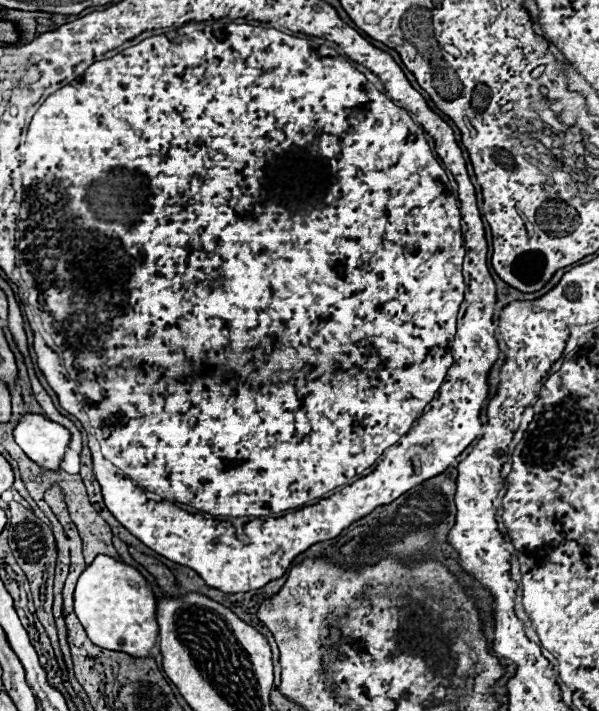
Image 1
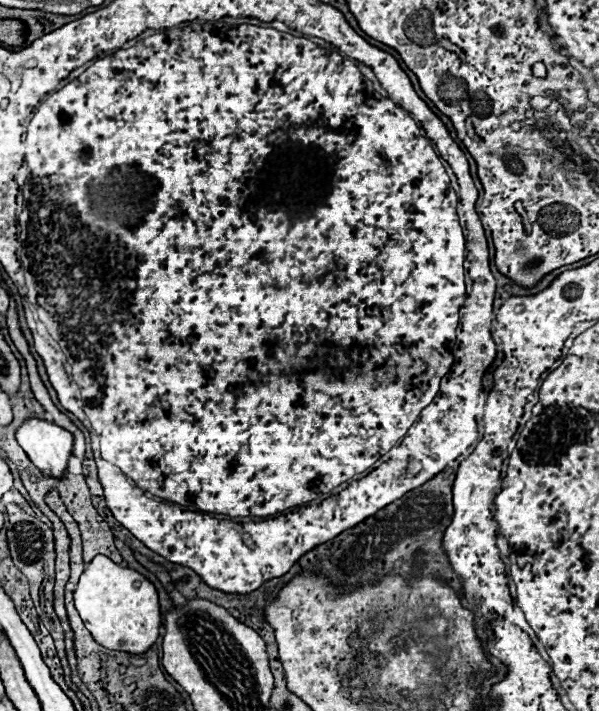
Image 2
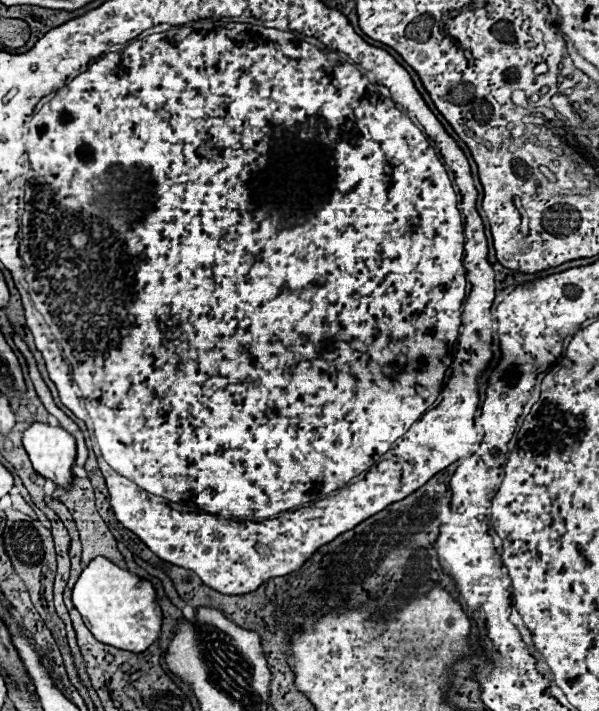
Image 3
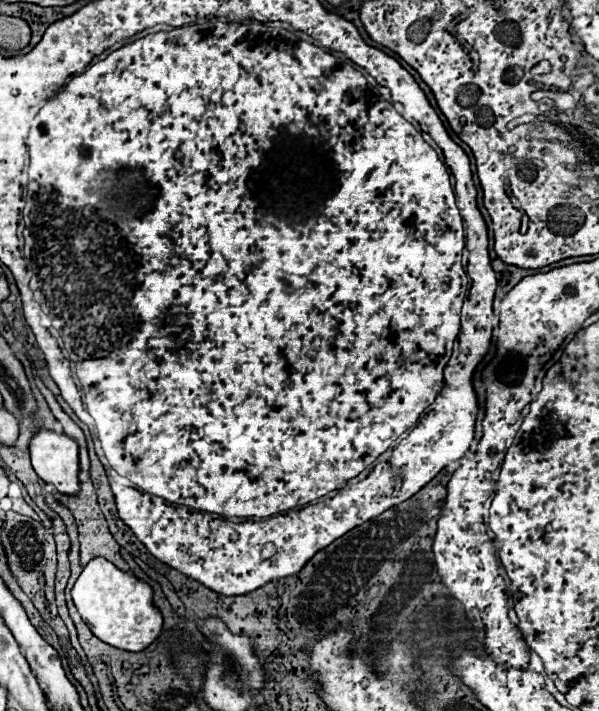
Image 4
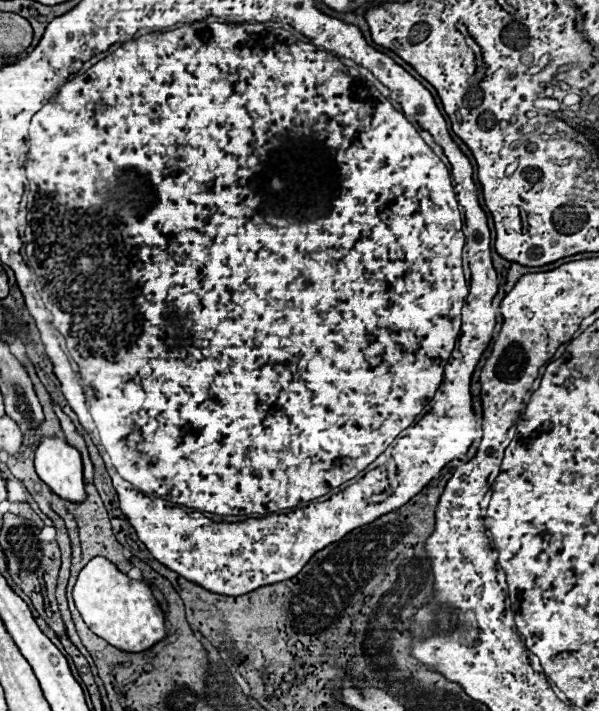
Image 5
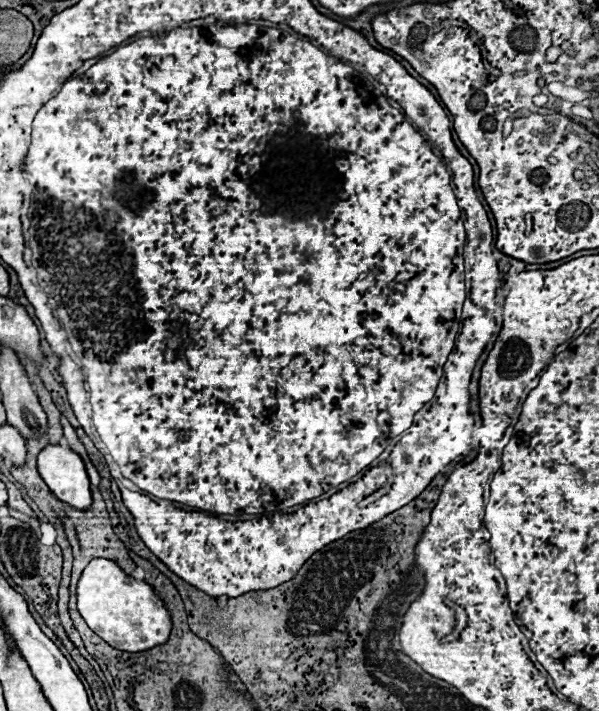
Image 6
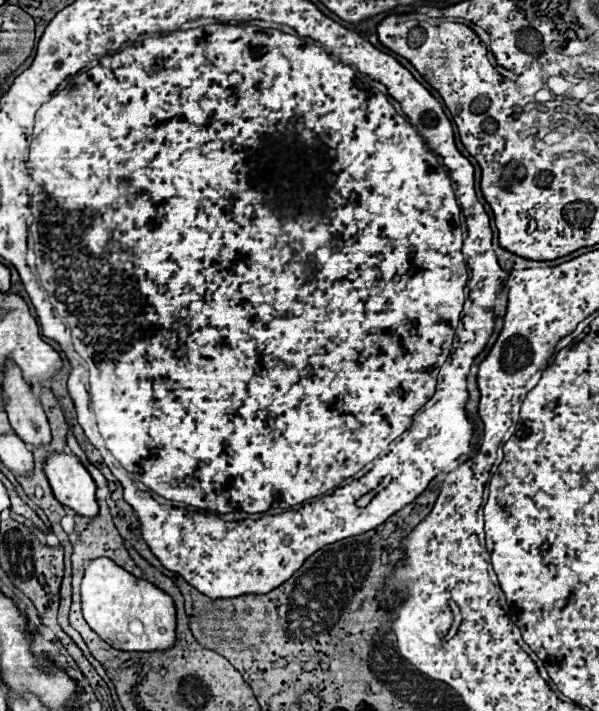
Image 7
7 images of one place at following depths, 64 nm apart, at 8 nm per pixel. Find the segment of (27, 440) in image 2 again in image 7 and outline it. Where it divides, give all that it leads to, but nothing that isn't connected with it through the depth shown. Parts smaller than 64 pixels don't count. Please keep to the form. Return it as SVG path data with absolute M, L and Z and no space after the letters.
M52 452L44 470L60 504L72 508L84 518L98 516L100 508L96 502L96 484L76 456Z

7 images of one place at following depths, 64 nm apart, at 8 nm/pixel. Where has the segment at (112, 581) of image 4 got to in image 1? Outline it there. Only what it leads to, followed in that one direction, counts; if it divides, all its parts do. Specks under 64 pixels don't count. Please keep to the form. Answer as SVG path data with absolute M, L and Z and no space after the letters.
M96 556L94 562L82 572L74 592L74 610L82 626L88 632L88 638L106 650L126 652L130 656L150 656L158 638L158 620L156 620L156 598L154 592L146 586L144 576L116 562L108 556Z

